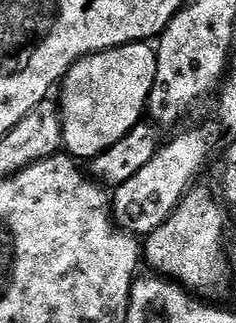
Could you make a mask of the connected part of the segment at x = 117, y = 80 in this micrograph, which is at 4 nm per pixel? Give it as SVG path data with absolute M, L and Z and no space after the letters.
M129 42L125 46L116 46L80 58L67 71L59 86L64 149L74 159L92 160L99 157L107 148L119 144L119 140L123 140L123 136L127 136L127 132L131 132L131 128L135 128L135 124L139 124L146 117L149 93L152 92L155 84L156 67L157 51L149 42Z

